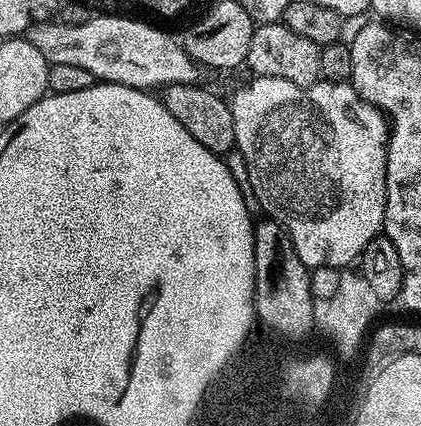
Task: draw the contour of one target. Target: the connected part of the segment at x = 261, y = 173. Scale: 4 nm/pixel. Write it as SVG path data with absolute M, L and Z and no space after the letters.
M256 76L253 81L253 84L242 85L233 96L230 96L230 103L234 114L236 148L245 158L250 186L253 187L254 194L257 195L261 209L287 230L298 258L302 258L302 262L310 270L322 266L343 270L355 265L360 259L366 242L381 235L384 227L384 187L386 186L386 150L388 149L389 130L384 113L370 102L363 100L348 82L321 78L315 84L309 84L307 88L300 88L294 82L286 82L282 78L274 78L273 76Z

